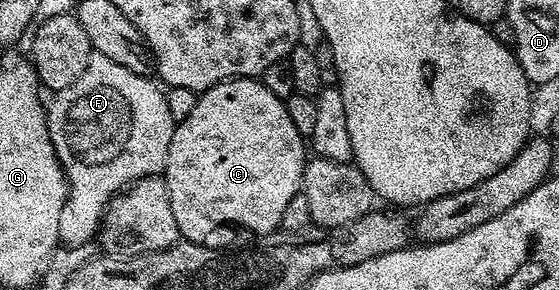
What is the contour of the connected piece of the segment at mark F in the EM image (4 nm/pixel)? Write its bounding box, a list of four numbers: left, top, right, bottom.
[46,51,177,246]

